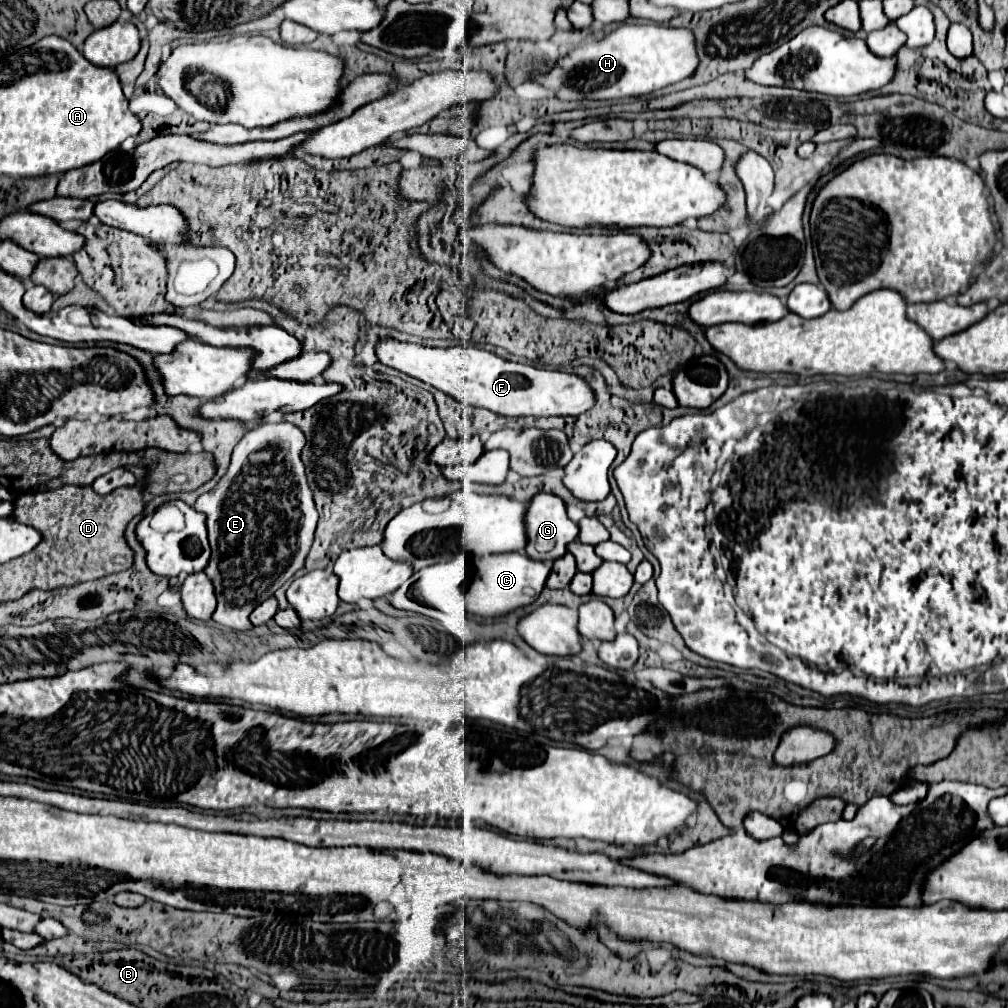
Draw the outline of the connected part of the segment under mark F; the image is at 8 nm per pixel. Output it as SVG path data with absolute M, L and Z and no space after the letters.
M381 340L377 356L385 366L417 378L463 404L485 408L499 416L579 416L595 404L593 390L575 374L509 362L475 346L423 348L419 344Z

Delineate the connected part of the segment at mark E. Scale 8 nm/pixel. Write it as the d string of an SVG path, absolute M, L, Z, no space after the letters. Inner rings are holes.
M289 422L259 424L235 446L231 464L217 486L195 502L195 508L207 514L211 558L205 574L215 586L217 610L213 620L221 626L253 628L249 614L305 564L319 514L299 456L303 446L305 436L297 426ZM259 450L273 450L275 464L251 466L249 456Z

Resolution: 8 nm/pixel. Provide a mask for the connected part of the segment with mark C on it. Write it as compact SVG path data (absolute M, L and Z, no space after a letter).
M519 552L481 556L475 560L475 576L467 588L467 612L481 618L495 618L533 604L545 586L549 570L549 564L531 560Z

